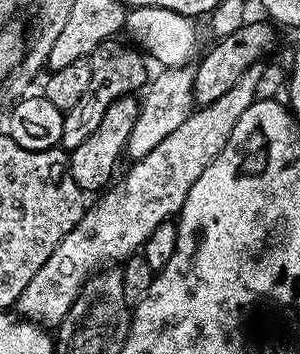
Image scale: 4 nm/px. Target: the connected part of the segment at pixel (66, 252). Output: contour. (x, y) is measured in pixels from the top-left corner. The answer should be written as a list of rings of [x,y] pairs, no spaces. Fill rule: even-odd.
[[[261,63],[247,67],[247,71],[235,79],[235,87],[231,87],[227,95],[222,95],[210,105],[194,108],[193,114],[183,119],[183,124],[171,131],[167,139],[162,139],[152,151],[147,151],[147,155],[136,158],[125,178],[106,188],[96,198],[98,201],[86,208],[63,243],[51,251],[47,263],[35,271],[31,283],[27,283],[27,287],[23,287],[23,295],[19,295],[16,312],[42,326],[56,327],[67,311],[71,311],[71,303],[75,303],[86,281],[102,266],[116,266],[144,250],[147,239],[151,239],[151,231],[180,214],[191,187],[195,187],[195,179],[199,179],[215,155],[223,151],[227,139],[231,139],[231,131],[235,131],[235,123],[239,123],[243,111],[257,100],[255,87],[264,70],[265,65]]]

